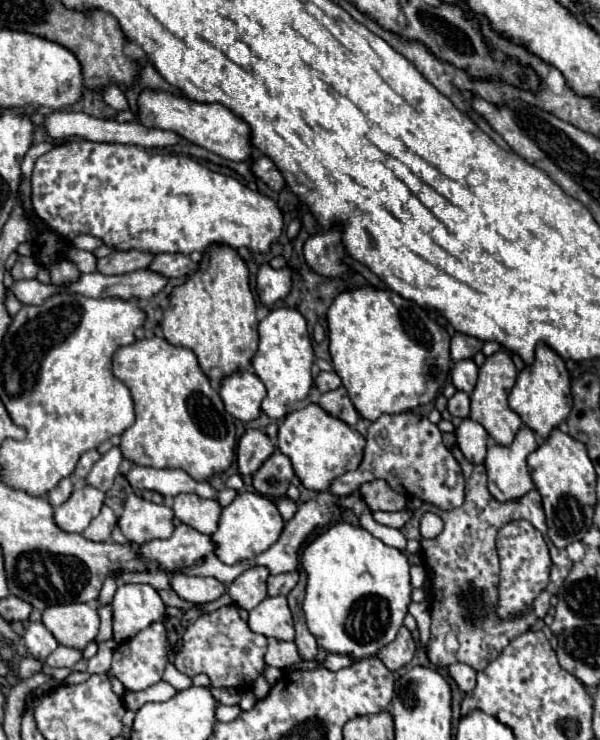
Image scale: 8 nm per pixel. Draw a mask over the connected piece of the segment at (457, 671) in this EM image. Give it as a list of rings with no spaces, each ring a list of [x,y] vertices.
[[[454,663],[454,665],[448,667],[448,673],[458,683],[460,691],[468,693],[468,691],[474,689],[474,685],[476,685],[476,671],[470,665],[466,665],[466,663]]]

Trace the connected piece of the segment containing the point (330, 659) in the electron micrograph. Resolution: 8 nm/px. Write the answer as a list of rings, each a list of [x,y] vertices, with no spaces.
[[[328,655],[322,663],[322,667],[330,669],[330,671],[338,671],[342,667],[348,667],[348,665],[352,665],[352,659],[346,655]]]

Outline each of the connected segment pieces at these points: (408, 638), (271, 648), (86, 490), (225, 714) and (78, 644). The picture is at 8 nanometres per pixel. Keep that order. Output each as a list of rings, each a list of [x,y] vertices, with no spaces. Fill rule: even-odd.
[[[402,627],[402,629],[398,631],[398,637],[396,637],[392,643],[388,643],[386,647],[382,647],[376,657],[378,657],[390,671],[396,671],[396,669],[404,667],[406,663],[410,663],[412,657],[414,657],[414,653],[416,653],[416,643],[414,643],[410,631],[408,631],[406,627]]]
[[[270,637],[268,639],[268,651],[266,651],[264,661],[266,661],[266,665],[278,667],[278,669],[292,667],[294,663],[300,661],[296,643],[294,641],[280,641],[280,639]]]
[[[82,487],[74,489],[70,499],[54,509],[56,525],[68,533],[82,533],[90,521],[100,513],[104,503],[104,493],[96,487]]]
[[[218,703],[218,709],[216,709],[216,719],[218,721],[234,721],[236,717],[240,715],[240,707],[226,707],[222,703]]]
[[[88,603],[46,607],[42,611],[42,623],[58,643],[74,649],[84,649],[90,641],[94,641],[100,627],[96,607]]]

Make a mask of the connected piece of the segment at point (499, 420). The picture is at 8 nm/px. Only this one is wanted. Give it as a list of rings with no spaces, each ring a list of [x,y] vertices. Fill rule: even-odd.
[[[502,349],[498,353],[494,353],[492,357],[488,357],[486,363],[480,367],[480,377],[478,377],[476,389],[470,395],[470,399],[472,399],[470,419],[480,423],[488,431],[488,435],[494,439],[494,443],[510,445],[514,441],[514,435],[522,427],[522,419],[508,407],[508,395],[516,383],[516,377],[518,377],[518,371],[514,367],[514,361],[512,361],[510,353]]]

